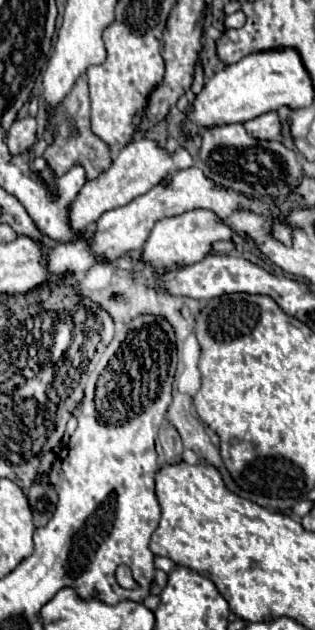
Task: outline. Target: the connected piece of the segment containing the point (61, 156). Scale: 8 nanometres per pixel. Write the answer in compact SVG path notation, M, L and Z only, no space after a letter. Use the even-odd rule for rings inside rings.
M81 76L69 96L61 102L61 108L57 108L57 140L45 150L43 156L49 164L49 168L55 172L55 176L63 176L69 172L71 166L81 164L87 172L87 180L95 180L105 168L111 164L109 148L105 142L101 142L97 136L93 136L89 126L89 92L87 92L87 78Z

